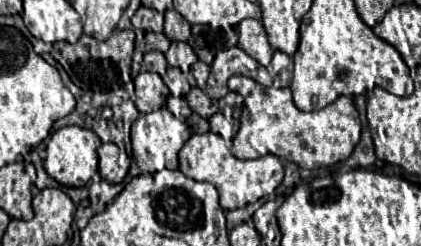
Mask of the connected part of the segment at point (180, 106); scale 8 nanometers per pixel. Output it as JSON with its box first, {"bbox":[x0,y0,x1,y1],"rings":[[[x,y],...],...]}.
{"bbox":[166,96,192,119],"rings":[[[169,96],[166,101],[166,106],[175,117],[181,117],[181,119],[187,119],[192,113],[184,97]]]}

